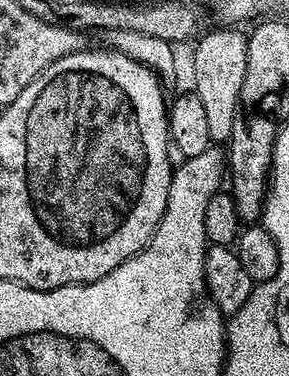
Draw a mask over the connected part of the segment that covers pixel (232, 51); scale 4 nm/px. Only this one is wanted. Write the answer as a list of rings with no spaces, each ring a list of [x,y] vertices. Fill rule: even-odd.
[[[217,26],[214,32],[206,31],[204,35],[196,41],[197,49],[193,52],[193,84],[192,87],[197,93],[199,102],[203,102],[203,111],[207,114],[207,126],[211,130],[210,141],[228,141],[229,135],[233,132],[233,127],[239,115],[239,105],[241,102],[241,91],[243,90],[243,78],[247,74],[247,42],[248,35],[233,26]]]

